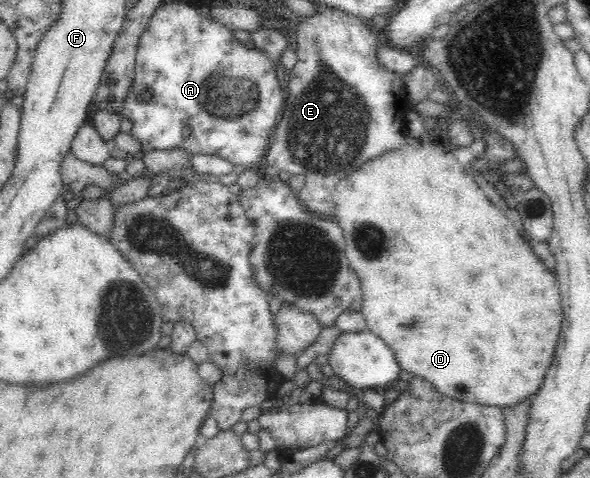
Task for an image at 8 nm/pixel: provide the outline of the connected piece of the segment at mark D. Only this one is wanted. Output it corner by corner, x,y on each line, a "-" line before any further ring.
429,137
412,146
406,143
398,150
366,162
360,170
353,170
336,183
335,189
333,201
336,208
332,218
342,227
346,258
361,282
363,301
359,311
364,316
367,331
376,334
392,350
400,370
430,382
439,394
468,404
496,406
504,410
522,401
531,401
538,394
547,370
552,366
562,333
564,310
555,273
546,267
531,245
524,243
525,239
522,239
510,219
486,197
473,176
466,173
465,167
454,159
450,148
439,139

